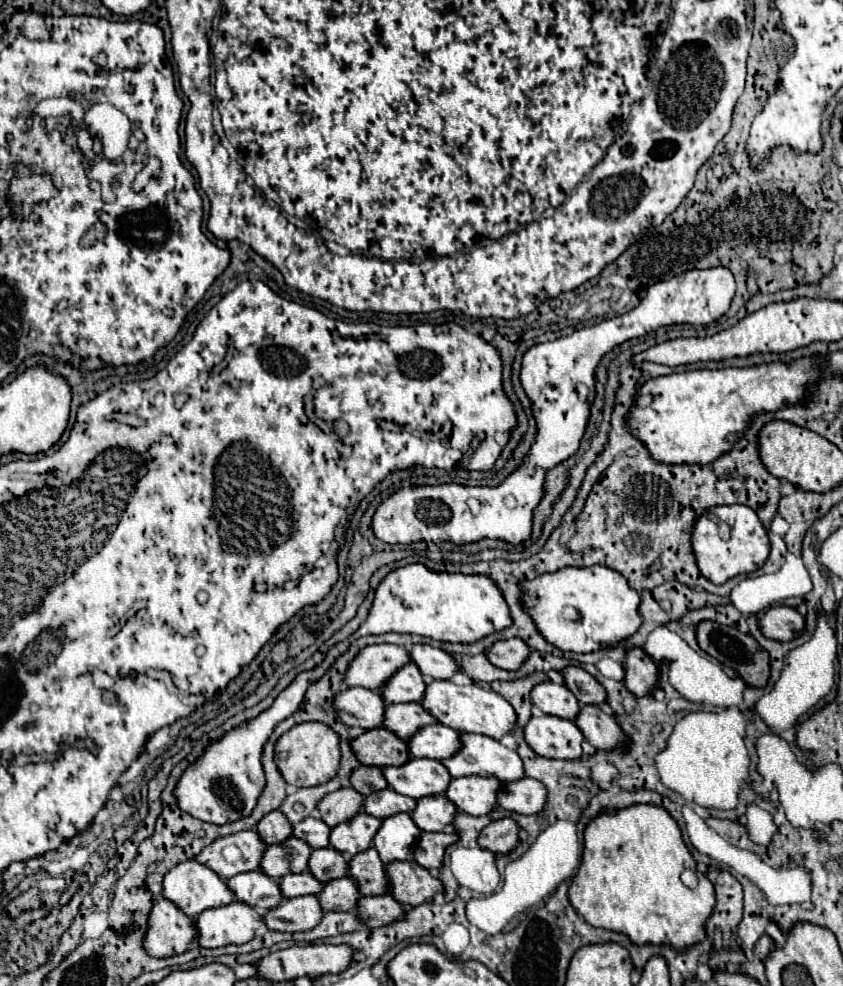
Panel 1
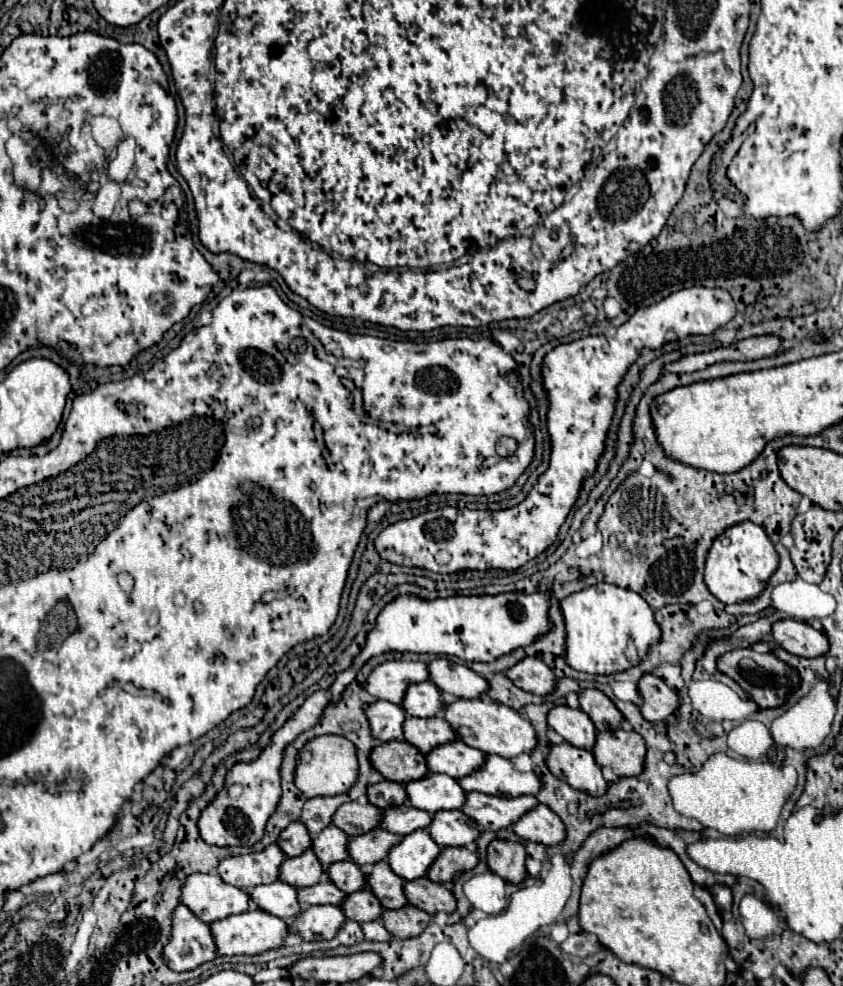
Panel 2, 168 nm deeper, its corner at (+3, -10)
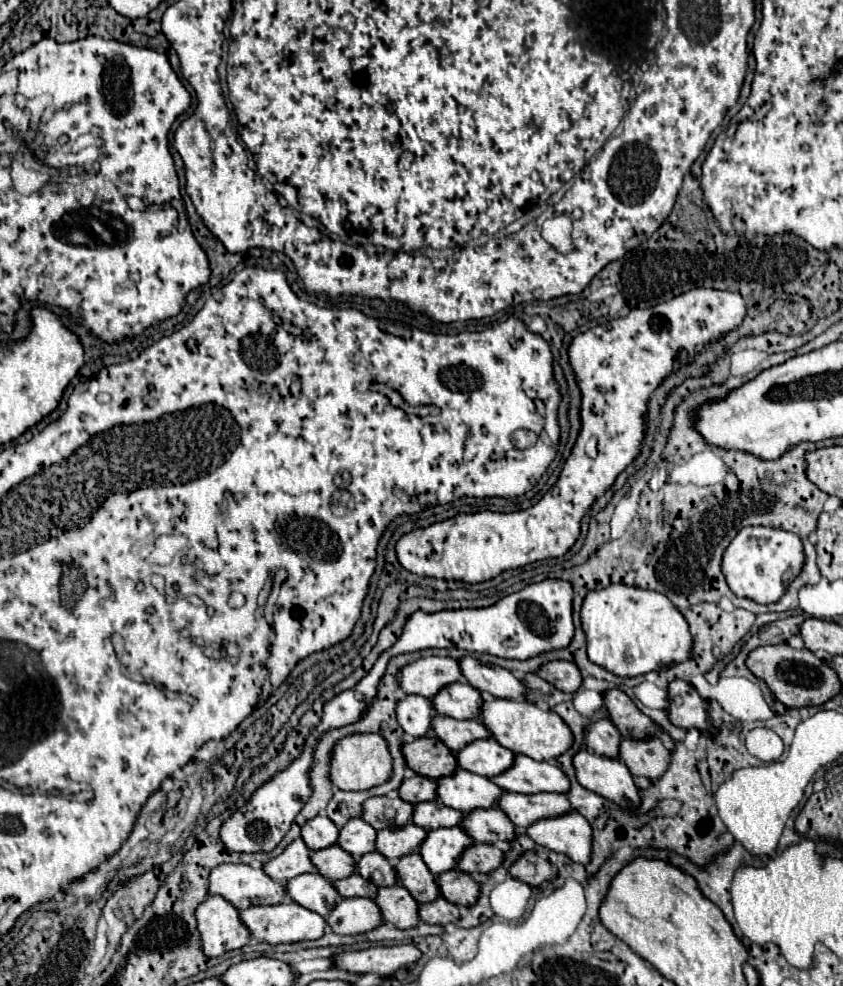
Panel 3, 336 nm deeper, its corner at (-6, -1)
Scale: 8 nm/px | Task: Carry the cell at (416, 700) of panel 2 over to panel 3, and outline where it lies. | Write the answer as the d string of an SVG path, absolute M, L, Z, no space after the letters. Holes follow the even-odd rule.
M453 682L445 686L435 698L433 708L439 714L457 718L457 720L473 720L481 716L481 692L467 682Z

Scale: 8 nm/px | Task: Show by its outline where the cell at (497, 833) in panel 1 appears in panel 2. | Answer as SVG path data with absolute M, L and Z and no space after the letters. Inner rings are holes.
M494 839L488 845L488 867L504 881L520 883L526 877L526 849L522 843Z

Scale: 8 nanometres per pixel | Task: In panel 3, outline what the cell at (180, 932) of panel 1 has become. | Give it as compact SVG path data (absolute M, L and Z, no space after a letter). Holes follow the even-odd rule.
M209 896L197 908L197 924L203 940L203 952L209 958L243 948L251 940L251 932L241 922L239 910L223 896Z

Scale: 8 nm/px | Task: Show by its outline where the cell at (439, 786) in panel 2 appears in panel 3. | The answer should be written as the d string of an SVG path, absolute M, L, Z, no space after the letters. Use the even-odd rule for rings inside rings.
M459 768L453 776L437 780L437 796L445 806L461 812L473 812L475 808L493 808L503 794L503 788L491 784L489 778Z

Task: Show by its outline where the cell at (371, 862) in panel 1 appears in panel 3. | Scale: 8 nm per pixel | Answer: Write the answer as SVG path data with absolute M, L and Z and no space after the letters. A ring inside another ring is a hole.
M419 852L403 856L395 866L395 870L401 886L405 886L419 904L433 902L441 896L439 884L435 876L429 872L427 864L423 864L423 858L419 856Z

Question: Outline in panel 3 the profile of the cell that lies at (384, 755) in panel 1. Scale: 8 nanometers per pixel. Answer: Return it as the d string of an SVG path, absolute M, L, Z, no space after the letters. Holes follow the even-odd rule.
M417 738L403 744L407 766L427 778L445 778L457 770L455 754L439 738Z

